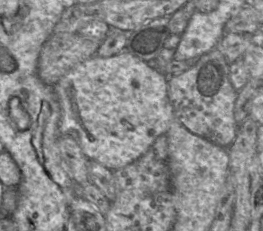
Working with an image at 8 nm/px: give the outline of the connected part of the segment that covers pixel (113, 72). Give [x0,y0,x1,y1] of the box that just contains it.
[53,50,176,171]

